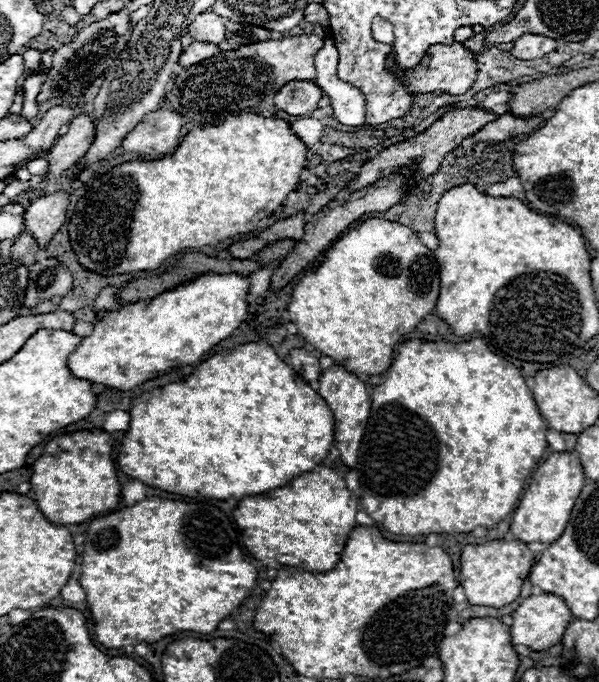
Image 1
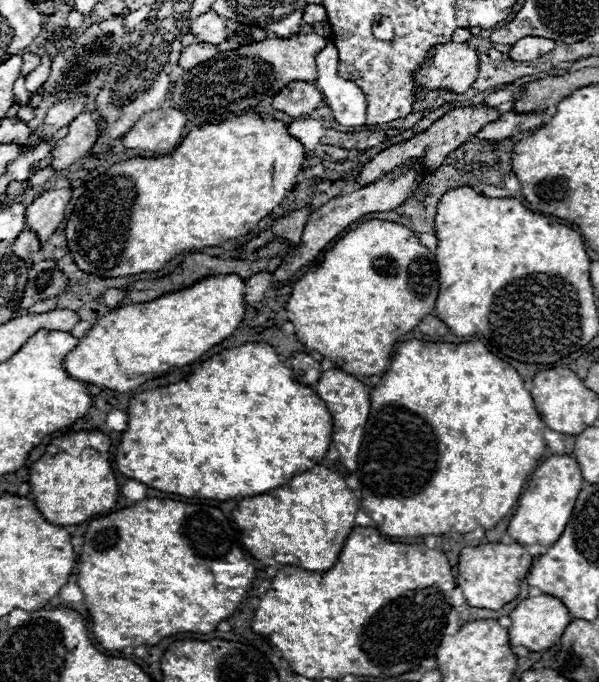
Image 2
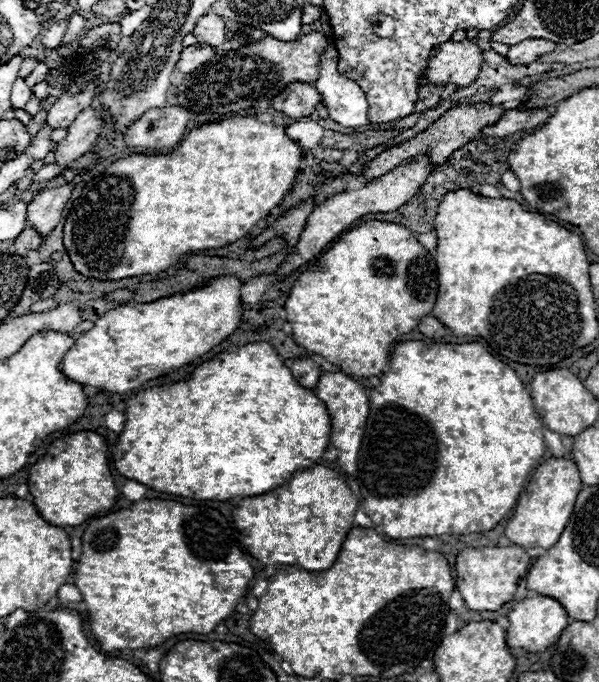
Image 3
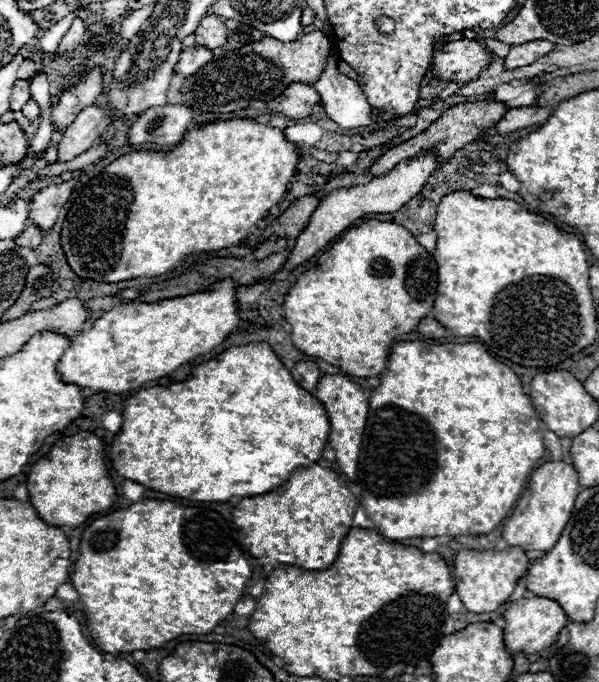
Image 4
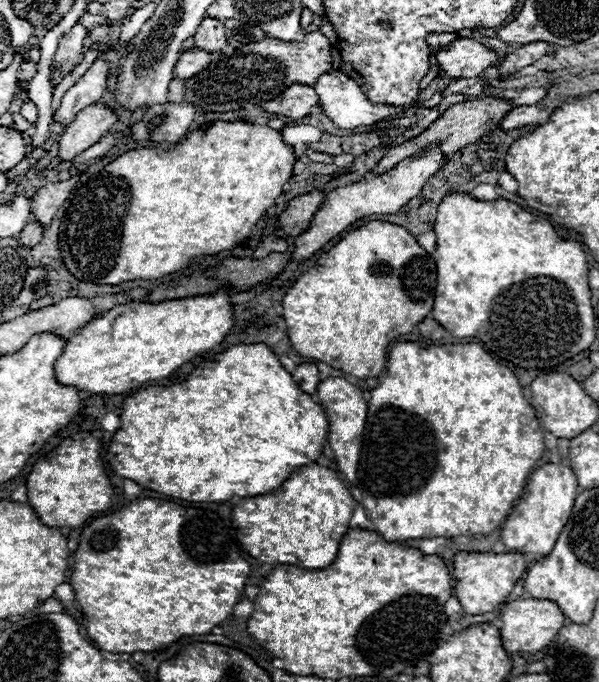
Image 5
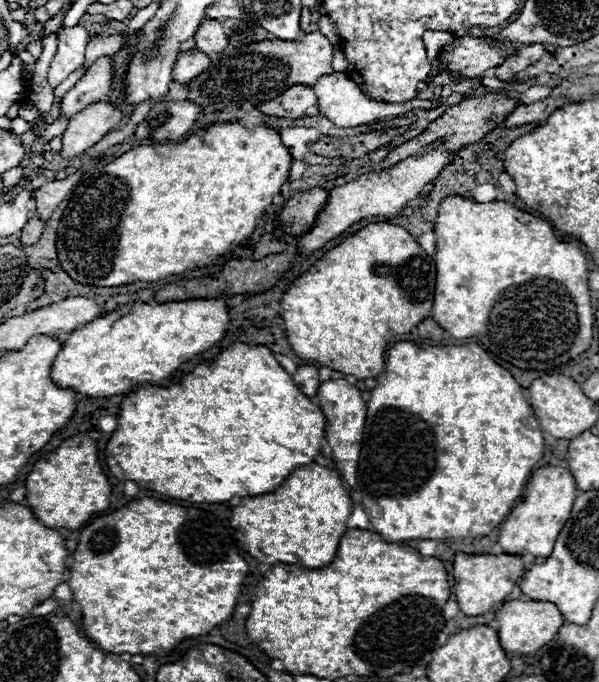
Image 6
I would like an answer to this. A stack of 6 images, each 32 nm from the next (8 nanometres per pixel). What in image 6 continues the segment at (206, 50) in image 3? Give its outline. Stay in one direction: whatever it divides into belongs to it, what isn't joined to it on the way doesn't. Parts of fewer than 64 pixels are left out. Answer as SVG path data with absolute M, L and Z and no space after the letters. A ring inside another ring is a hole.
M198 50L180 52L180 56L174 64L172 80L188 86L188 82L194 80L198 74L202 74L208 68L208 64L210 64L210 58L204 52L198 52Z

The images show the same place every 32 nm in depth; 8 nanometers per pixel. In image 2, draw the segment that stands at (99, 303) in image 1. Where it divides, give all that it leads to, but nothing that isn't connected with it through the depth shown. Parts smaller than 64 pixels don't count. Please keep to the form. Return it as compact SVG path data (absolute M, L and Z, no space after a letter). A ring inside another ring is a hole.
M112 288L112 290L106 290L106 292L102 294L100 302L102 302L102 304L106 304L106 306L110 306L110 308L114 308L114 306L120 306L124 298L126 298L126 292L124 292L124 290Z

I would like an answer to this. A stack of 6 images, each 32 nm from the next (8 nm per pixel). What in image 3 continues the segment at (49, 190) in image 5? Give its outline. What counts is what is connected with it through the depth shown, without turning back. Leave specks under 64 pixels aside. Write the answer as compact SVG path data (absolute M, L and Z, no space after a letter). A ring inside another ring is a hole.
M74 182L56 186L56 188L44 188L28 204L28 224L32 228L38 228L42 238L48 236L54 230L54 226L58 224L60 212L64 210L66 202L70 200L72 190L74 190Z

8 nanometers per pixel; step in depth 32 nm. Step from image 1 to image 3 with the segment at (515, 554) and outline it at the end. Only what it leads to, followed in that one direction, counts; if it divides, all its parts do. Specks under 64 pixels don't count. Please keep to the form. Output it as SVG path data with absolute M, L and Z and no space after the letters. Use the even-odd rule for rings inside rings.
M486 546L486 548L464 548L456 556L456 588L470 610L498 610L502 604L510 602L518 580L528 574L530 556L520 546Z

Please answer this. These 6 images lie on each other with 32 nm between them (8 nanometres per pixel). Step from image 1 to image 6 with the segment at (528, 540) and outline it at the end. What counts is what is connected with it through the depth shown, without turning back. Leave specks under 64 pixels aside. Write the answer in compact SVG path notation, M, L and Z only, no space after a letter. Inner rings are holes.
M560 466L538 468L532 474L530 482L526 484L520 504L516 504L510 516L502 522L498 544L504 548L506 554L520 554L520 556L532 554L536 558L548 558L558 538L558 532L570 518L570 510L576 496L578 496L578 490L570 470Z

